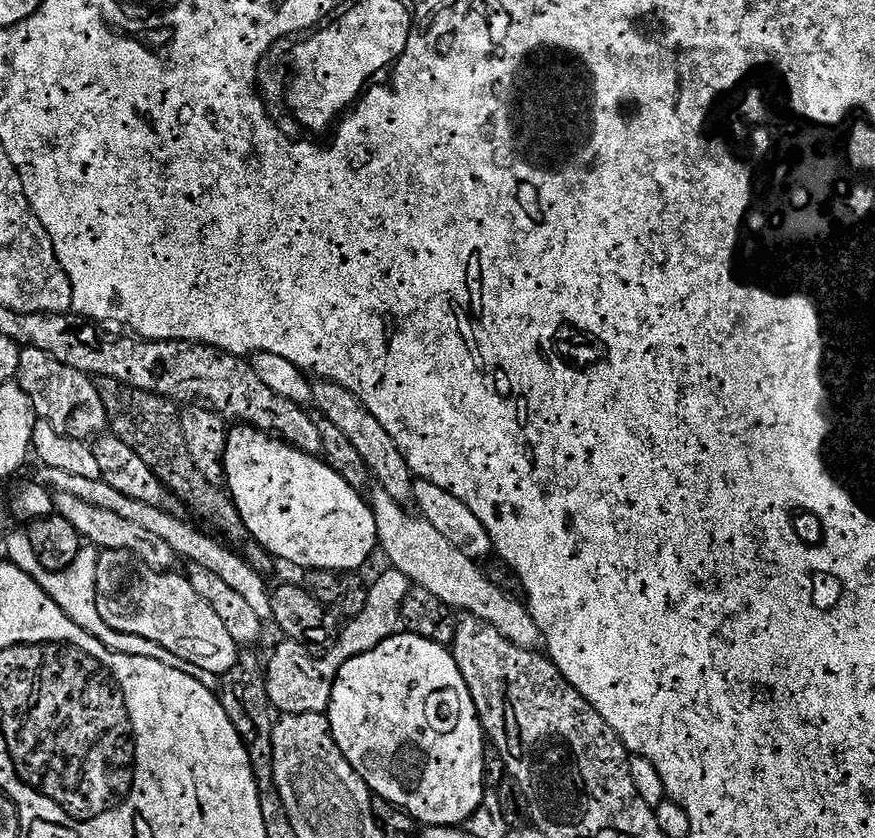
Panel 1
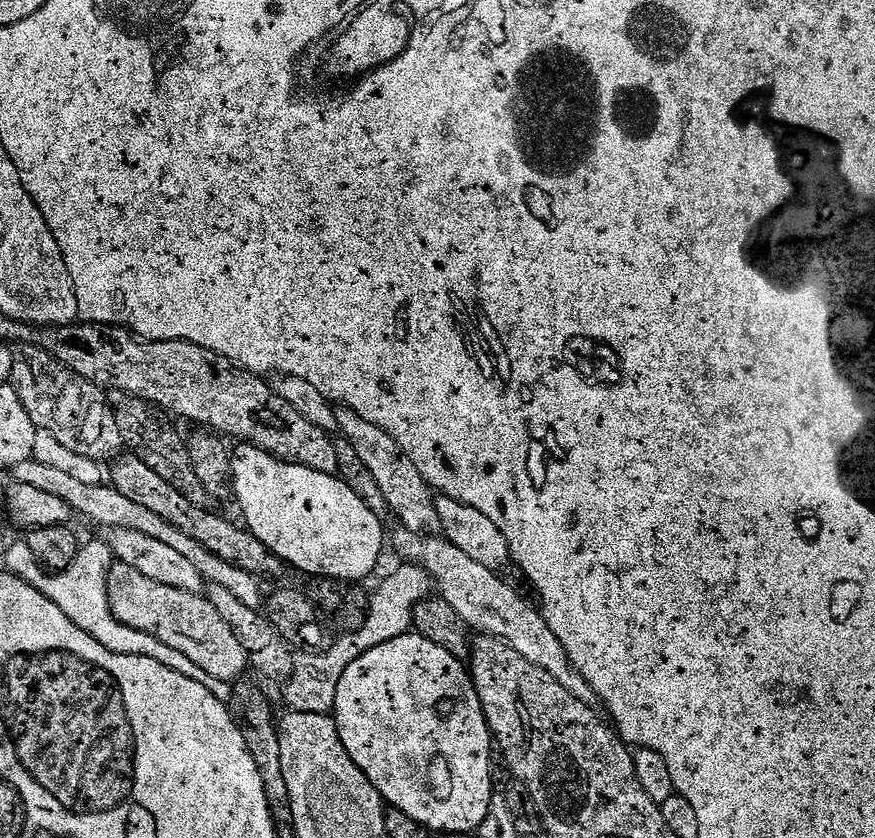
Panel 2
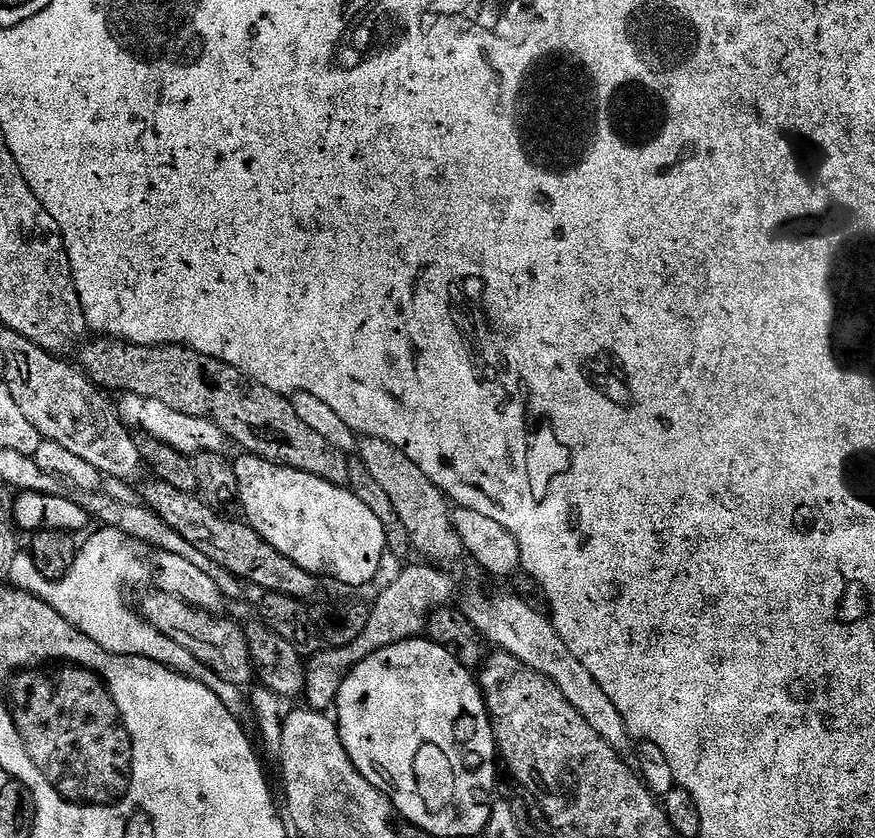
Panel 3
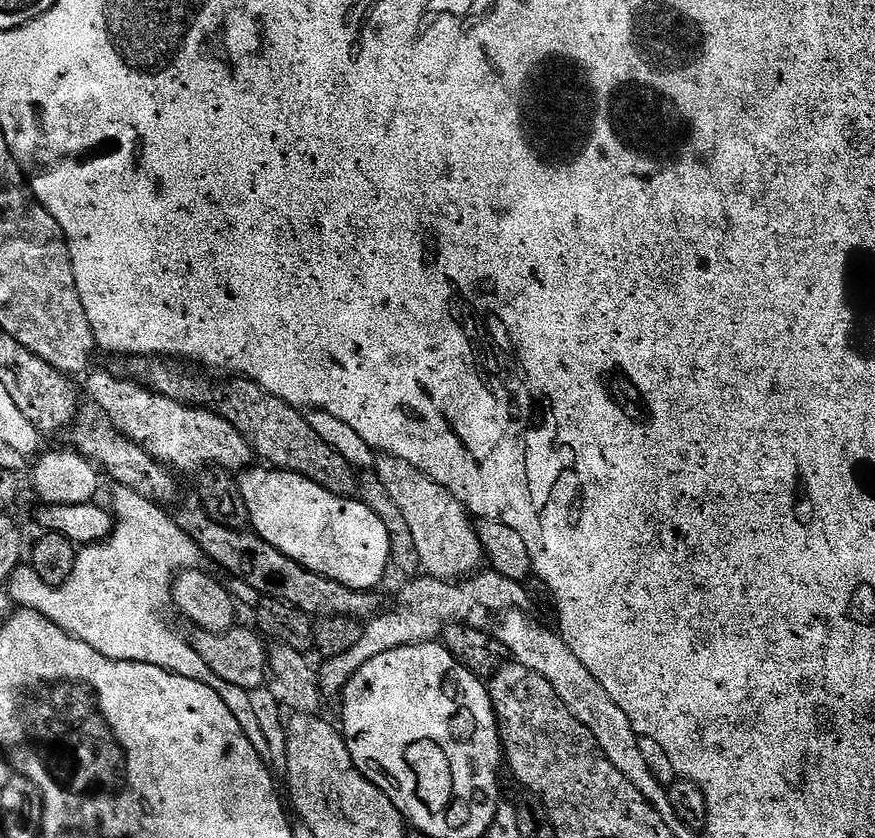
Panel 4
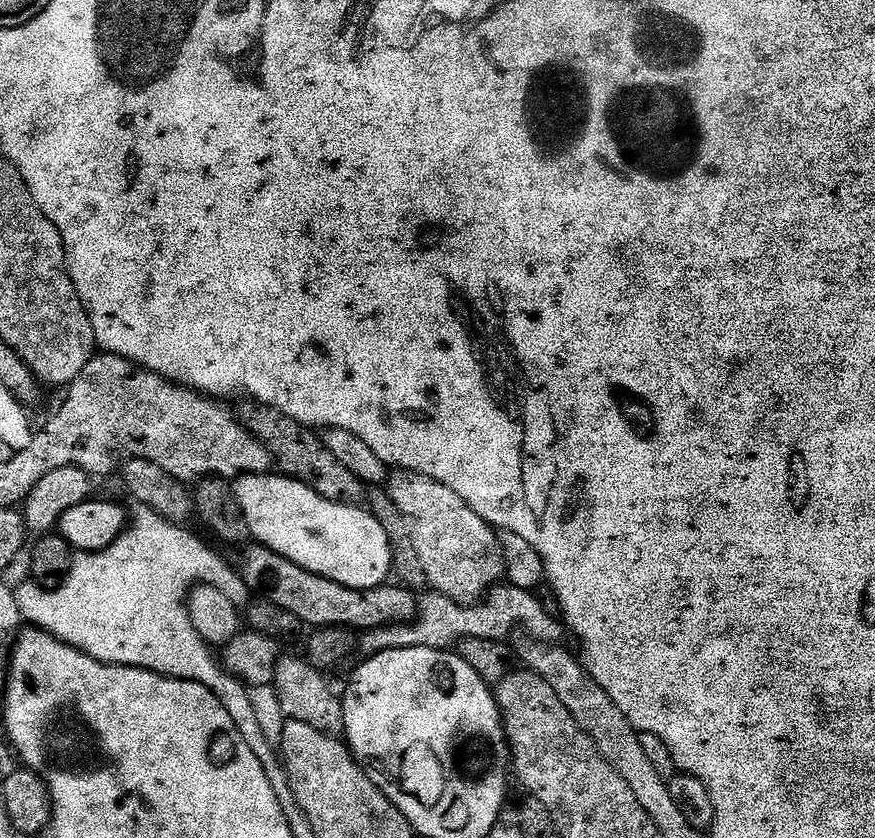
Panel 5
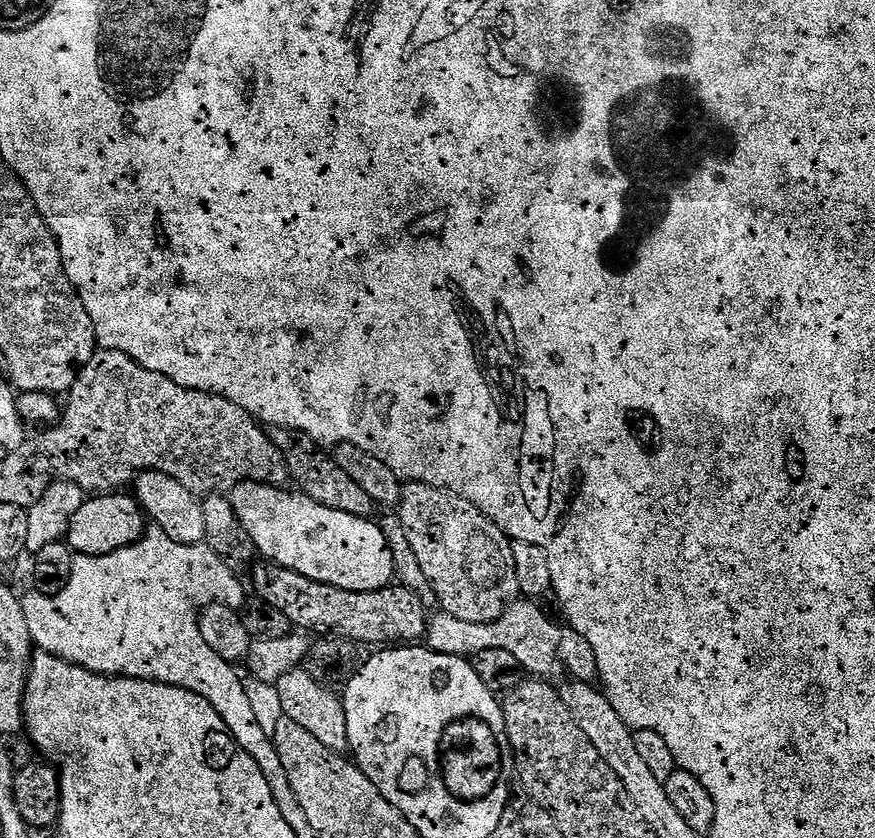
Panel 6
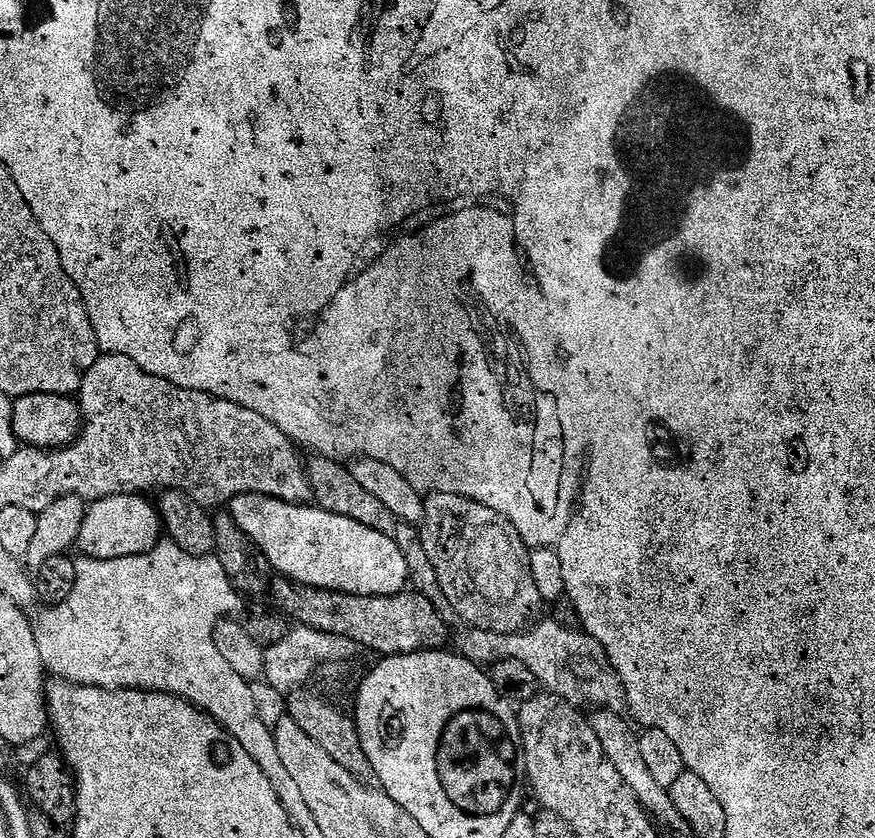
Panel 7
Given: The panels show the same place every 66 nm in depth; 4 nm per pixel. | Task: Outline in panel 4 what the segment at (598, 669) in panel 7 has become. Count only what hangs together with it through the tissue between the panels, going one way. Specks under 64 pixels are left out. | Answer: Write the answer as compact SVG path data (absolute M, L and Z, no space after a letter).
M496 571L488 572L488 580L476 584L473 588L463 588L460 582L439 580L427 574L417 575L409 579L408 585L400 592L400 601L393 612L387 610L371 617L364 624L362 638L346 654L327 657L324 665L318 668L318 684L325 693L343 693L350 678L370 658L378 658L378 654L386 654L386 650L394 650L411 644L426 644L435 641L450 624L457 622L480 622L484 612L503 614L513 610L524 610L529 606L528 592L521 582L506 578Z

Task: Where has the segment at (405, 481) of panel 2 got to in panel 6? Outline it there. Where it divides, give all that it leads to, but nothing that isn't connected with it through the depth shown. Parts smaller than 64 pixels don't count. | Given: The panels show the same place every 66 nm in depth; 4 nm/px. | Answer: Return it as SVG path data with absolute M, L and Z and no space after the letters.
M405 483L398 503L398 523L405 528L440 608L454 618L462 618L462 622L494 622L521 595L513 541L466 498L428 484Z

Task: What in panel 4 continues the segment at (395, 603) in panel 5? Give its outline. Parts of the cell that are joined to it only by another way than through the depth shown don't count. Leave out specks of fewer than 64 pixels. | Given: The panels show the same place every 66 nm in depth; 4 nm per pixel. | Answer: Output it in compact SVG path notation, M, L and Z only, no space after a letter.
M199 506L182 509L180 513L175 513L174 519L177 529L185 532L200 547L201 553L207 559L209 556L218 567L225 568L232 575L231 579L233 581L241 580L242 582L246 582L246 586L258 590L261 597L286 602L291 608L302 610L307 616L313 618L349 616L350 618L364 622L381 611L382 605L380 605L380 600L376 597L377 593L375 591L355 592L354 589L342 586L322 574L314 574L310 570L303 568L298 562L291 560L286 554L282 554L282 550L270 546L270 542L260 539L255 532L238 528L227 528L218 522L214 522L214 518L210 518L210 514L206 514L203 508Z

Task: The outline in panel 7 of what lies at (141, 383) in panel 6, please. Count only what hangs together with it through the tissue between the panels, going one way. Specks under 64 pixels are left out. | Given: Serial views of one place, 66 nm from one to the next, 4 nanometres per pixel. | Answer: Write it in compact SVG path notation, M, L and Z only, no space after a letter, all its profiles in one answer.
M111 354L99 356L82 378L78 403L82 427L71 444L55 449L56 474L72 484L68 486L68 496L91 502L111 496L152 494L148 492L160 488L183 492L201 506L224 506L242 494L262 494L291 504L313 499L305 461L300 461L297 445L282 434L278 426L266 422L262 414L246 410L246 406L173 386L154 374L146 374L130 358Z

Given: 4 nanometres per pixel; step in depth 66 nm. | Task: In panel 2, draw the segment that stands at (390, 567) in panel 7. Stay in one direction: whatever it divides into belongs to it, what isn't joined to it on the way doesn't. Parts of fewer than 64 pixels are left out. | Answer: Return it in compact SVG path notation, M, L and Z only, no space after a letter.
M240 442L235 447L232 452L232 488L235 503L240 503L240 508L244 511L245 521L243 520L243 523L248 531L253 532L279 560L283 560L285 565L291 567L293 564L300 572L309 572L312 576L329 576L332 580L364 580L375 570L376 563L380 560L380 551L384 548L385 525L372 513L370 506L366 506L366 502L362 502L362 498L358 498L358 494L354 494L354 490L350 490L350 486L344 484L339 475L322 474L318 470L310 470L306 466L298 466L285 460L279 460L266 450L254 447L253 444Z

